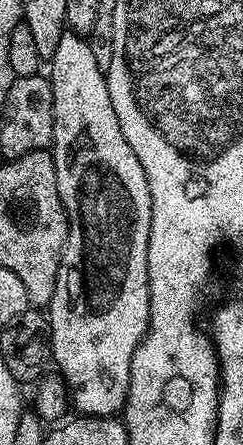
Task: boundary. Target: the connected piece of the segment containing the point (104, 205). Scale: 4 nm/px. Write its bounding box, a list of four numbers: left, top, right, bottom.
[49,30,151,416]

